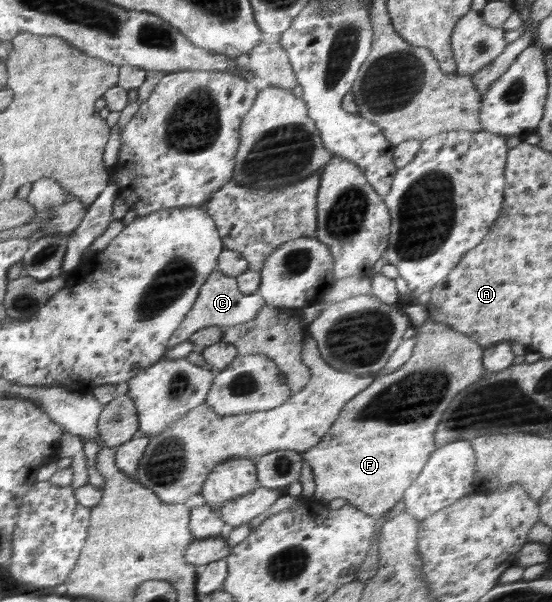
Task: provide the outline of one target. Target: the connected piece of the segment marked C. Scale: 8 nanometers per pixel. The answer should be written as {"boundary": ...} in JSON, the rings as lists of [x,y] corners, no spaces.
{"boundary":[[[215,270],[208,276],[208,280],[202,285],[201,294],[194,301],[184,320],[178,325],[177,330],[168,340],[170,351],[193,338],[199,331],[208,327],[229,327],[236,324],[248,322],[257,318],[258,312],[266,306],[265,297],[257,290],[252,294],[246,294],[237,287],[235,276],[226,276],[225,273]]]}

